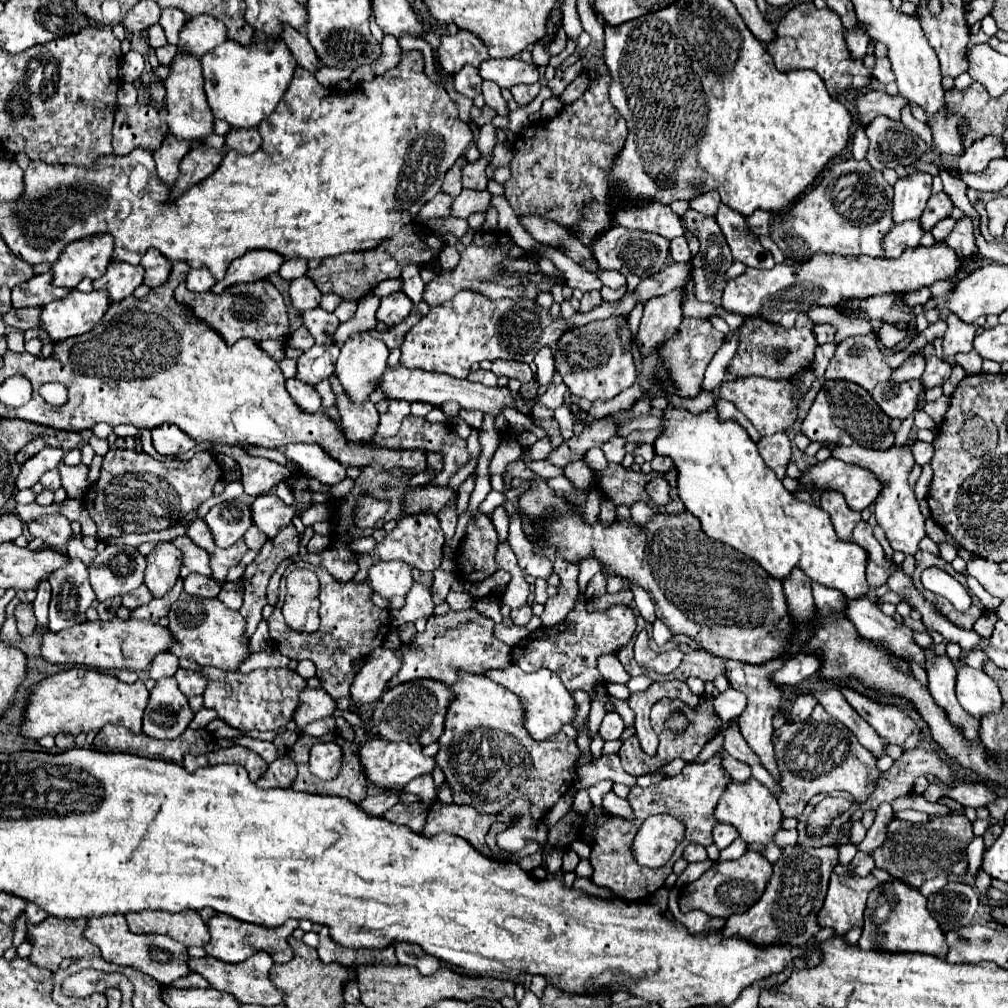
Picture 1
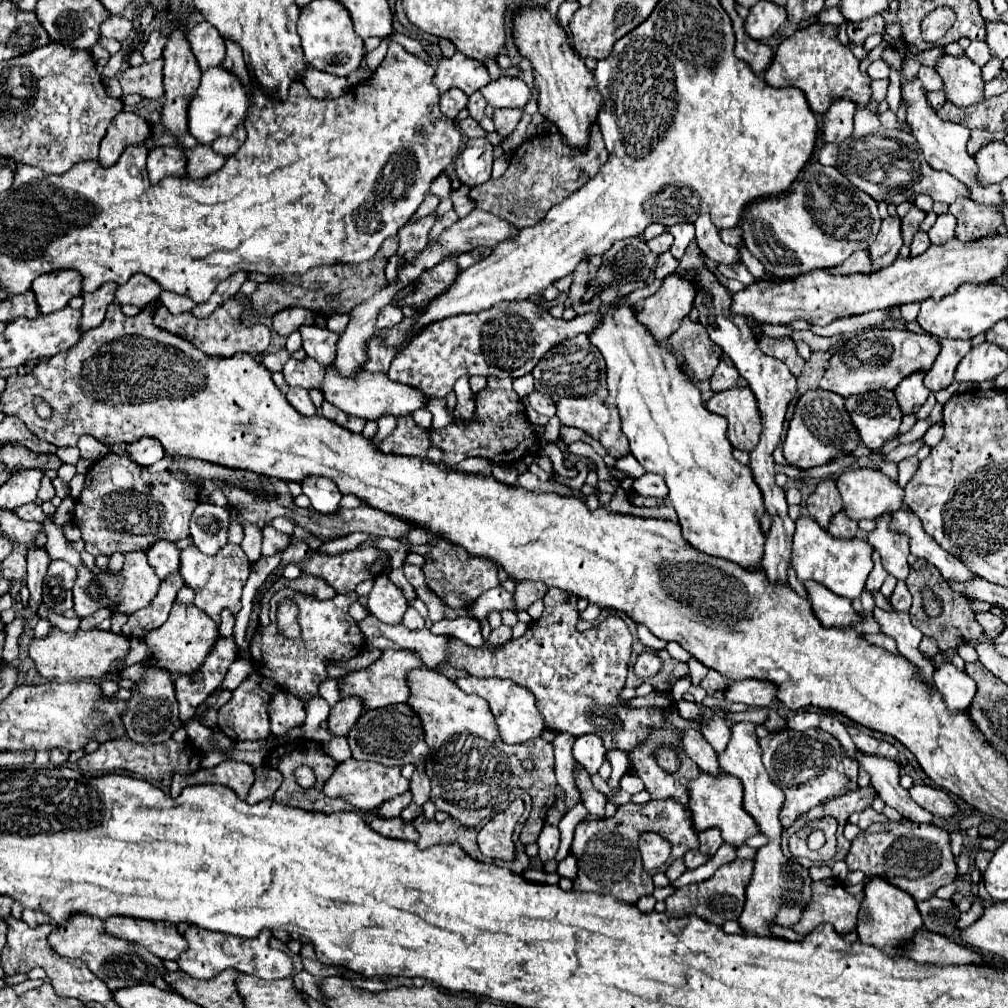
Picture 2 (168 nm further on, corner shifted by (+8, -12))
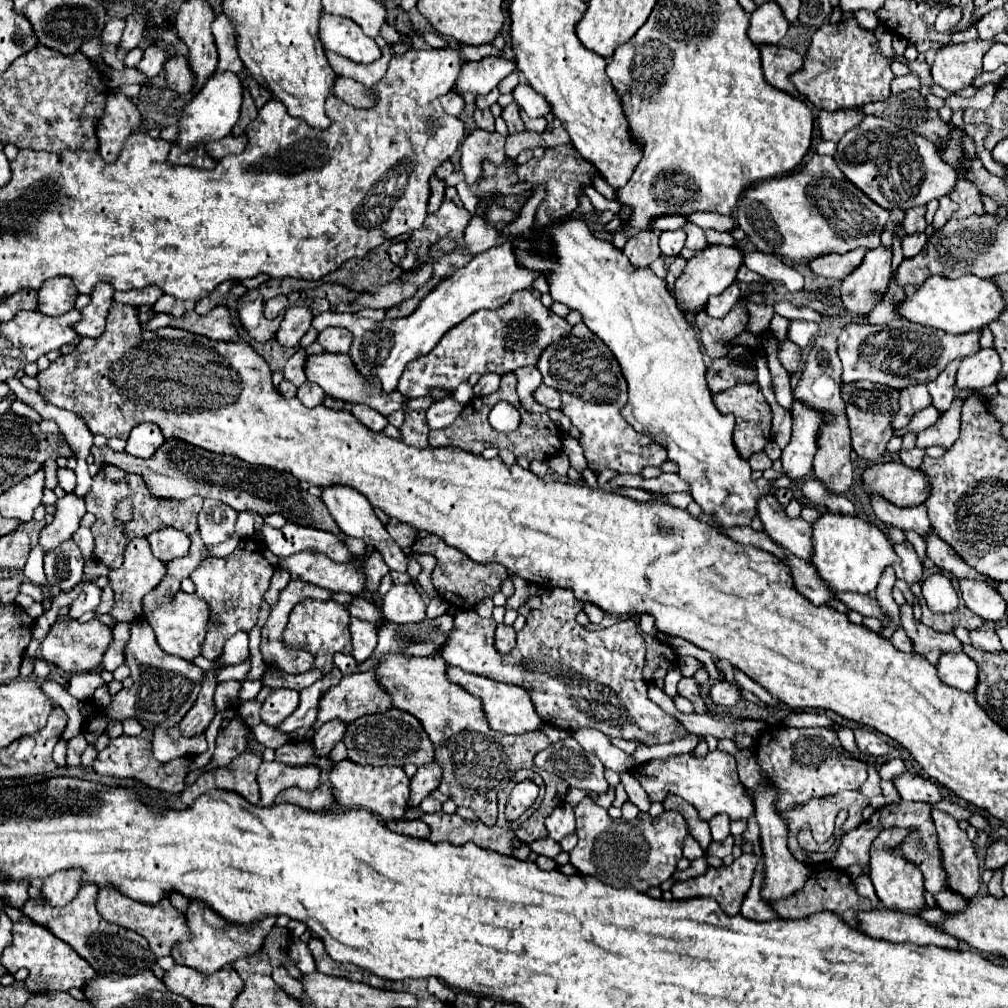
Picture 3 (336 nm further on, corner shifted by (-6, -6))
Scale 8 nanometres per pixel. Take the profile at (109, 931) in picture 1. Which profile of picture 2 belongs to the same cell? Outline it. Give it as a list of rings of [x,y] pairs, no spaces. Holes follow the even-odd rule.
[[[77,913],[65,925],[59,925],[59,929],[49,935],[49,945],[63,957],[85,961],[87,967],[113,991],[121,987],[133,987],[133,983],[153,983],[157,975],[165,973],[165,965],[159,957],[137,943],[127,943],[107,935],[105,923],[85,913]]]

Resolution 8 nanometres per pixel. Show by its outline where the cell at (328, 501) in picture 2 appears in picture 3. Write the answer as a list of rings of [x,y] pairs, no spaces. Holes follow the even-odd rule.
[[[333,485],[333,487],[325,487],[325,489],[323,489],[321,499],[323,499],[323,503],[327,505],[329,513],[333,515],[335,523],[339,525],[339,529],[341,529],[347,537],[363,539],[365,545],[371,545],[375,551],[379,551],[381,557],[383,557],[383,561],[389,565],[389,569],[401,571],[401,573],[407,571],[407,557],[405,557],[405,553],[403,553],[401,547],[389,537],[389,533],[385,531],[383,523],[377,519],[371,503],[367,501],[367,497],[363,497],[361,493],[355,493],[355,489],[351,489],[351,487]]]

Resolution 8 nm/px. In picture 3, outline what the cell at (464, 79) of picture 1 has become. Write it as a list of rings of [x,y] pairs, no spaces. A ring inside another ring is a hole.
[[[449,91],[449,93],[443,95],[443,97],[439,97],[439,101],[441,101],[445,113],[447,113],[447,115],[453,115],[453,117],[457,117],[457,115],[461,113],[461,109],[465,107],[465,101],[463,101],[457,93],[453,93],[453,91]]]

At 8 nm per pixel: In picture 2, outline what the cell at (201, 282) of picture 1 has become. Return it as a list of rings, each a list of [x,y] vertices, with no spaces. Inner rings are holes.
[[[163,291],[159,295],[159,301],[161,305],[165,305],[169,311],[173,313],[183,313],[183,311],[191,311],[197,303],[193,299],[189,299],[187,295],[179,295],[179,293],[173,293],[173,291]]]

